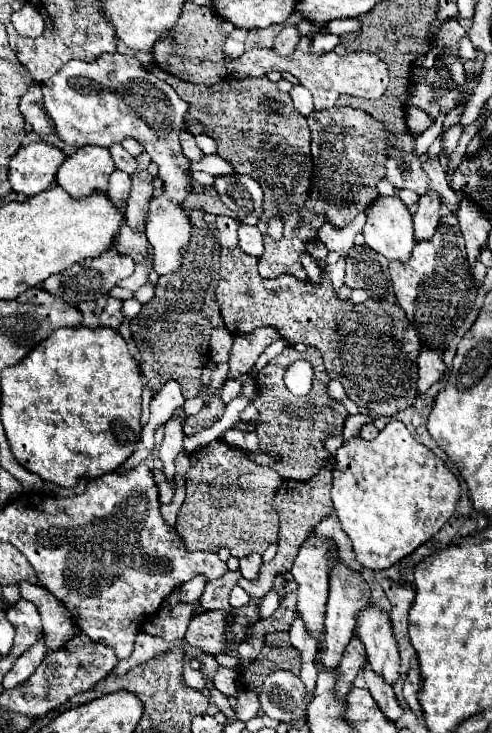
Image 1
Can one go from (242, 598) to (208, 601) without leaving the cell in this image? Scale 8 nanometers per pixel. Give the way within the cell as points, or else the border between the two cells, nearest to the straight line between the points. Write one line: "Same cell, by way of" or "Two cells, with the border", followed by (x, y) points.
Two cells, with the border (231, 609), (229, 603), (229, 595), (232, 591), (232, 588), (234, 588), (234, 586), (239, 585)

